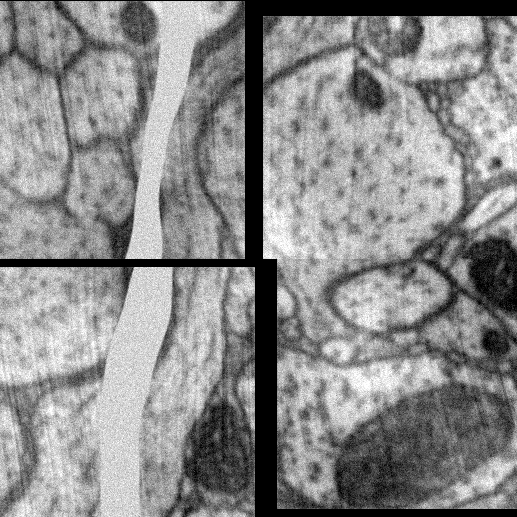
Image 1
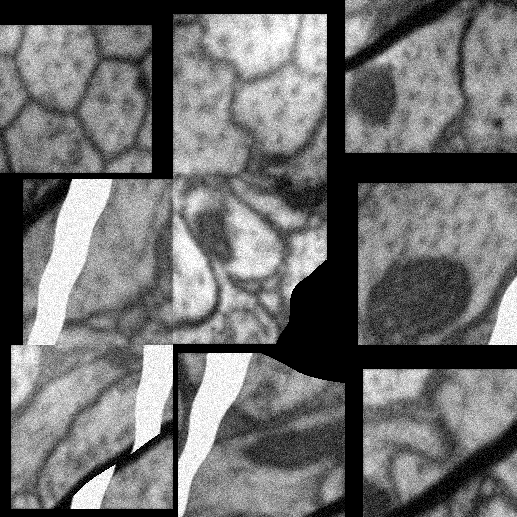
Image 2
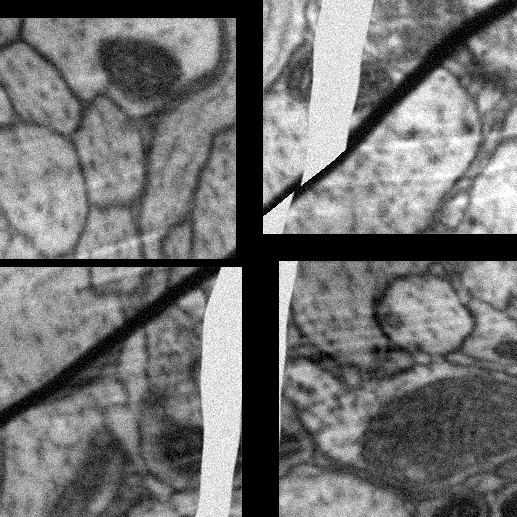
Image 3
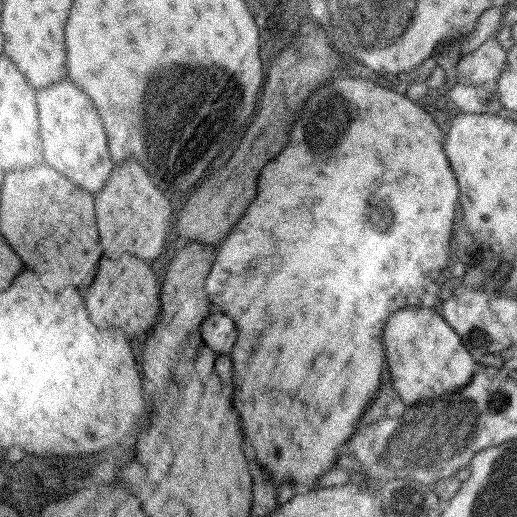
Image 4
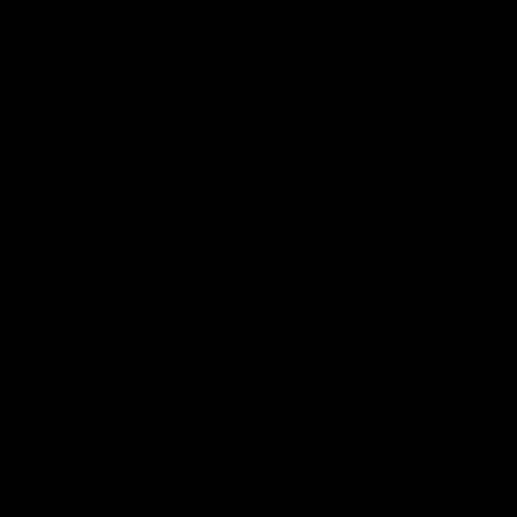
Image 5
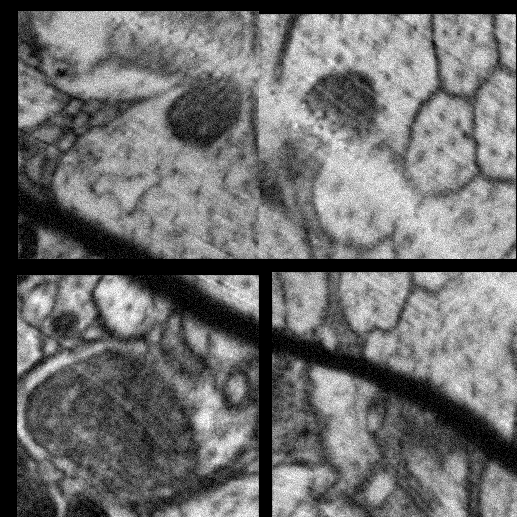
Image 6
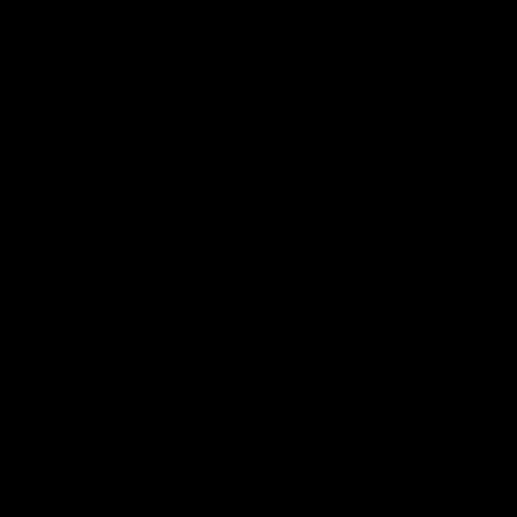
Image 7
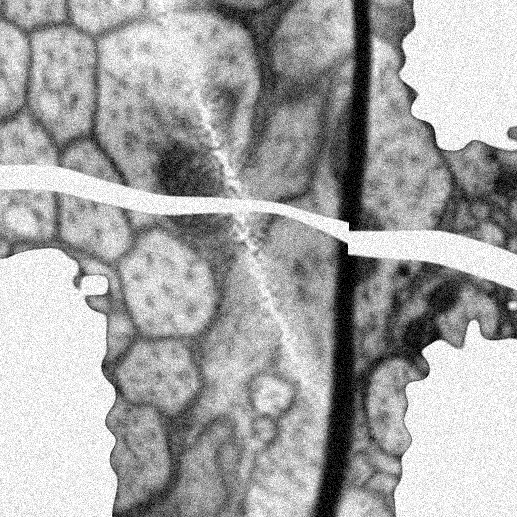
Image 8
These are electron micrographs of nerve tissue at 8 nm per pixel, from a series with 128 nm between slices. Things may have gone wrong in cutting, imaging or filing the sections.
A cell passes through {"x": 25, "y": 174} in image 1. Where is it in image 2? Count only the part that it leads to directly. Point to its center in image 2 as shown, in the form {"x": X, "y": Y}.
{"x": 57, "y": 166}

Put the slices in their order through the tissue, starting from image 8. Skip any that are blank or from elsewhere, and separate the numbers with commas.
8, 2, 4, 6, 3, 1

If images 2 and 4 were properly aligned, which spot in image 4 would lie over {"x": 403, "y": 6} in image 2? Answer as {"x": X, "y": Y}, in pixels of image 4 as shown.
{"x": 324, "y": 128}

